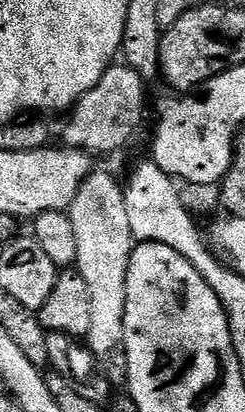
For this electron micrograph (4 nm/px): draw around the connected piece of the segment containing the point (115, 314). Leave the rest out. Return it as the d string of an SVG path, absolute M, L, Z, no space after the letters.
M95 170L83 181L69 209L73 234L77 237L74 267L89 286L89 334L85 338L85 344L96 361L108 368L106 371L115 382L122 381L125 376L125 298L127 271L133 251L124 191L124 185L120 181L118 184L109 173Z

